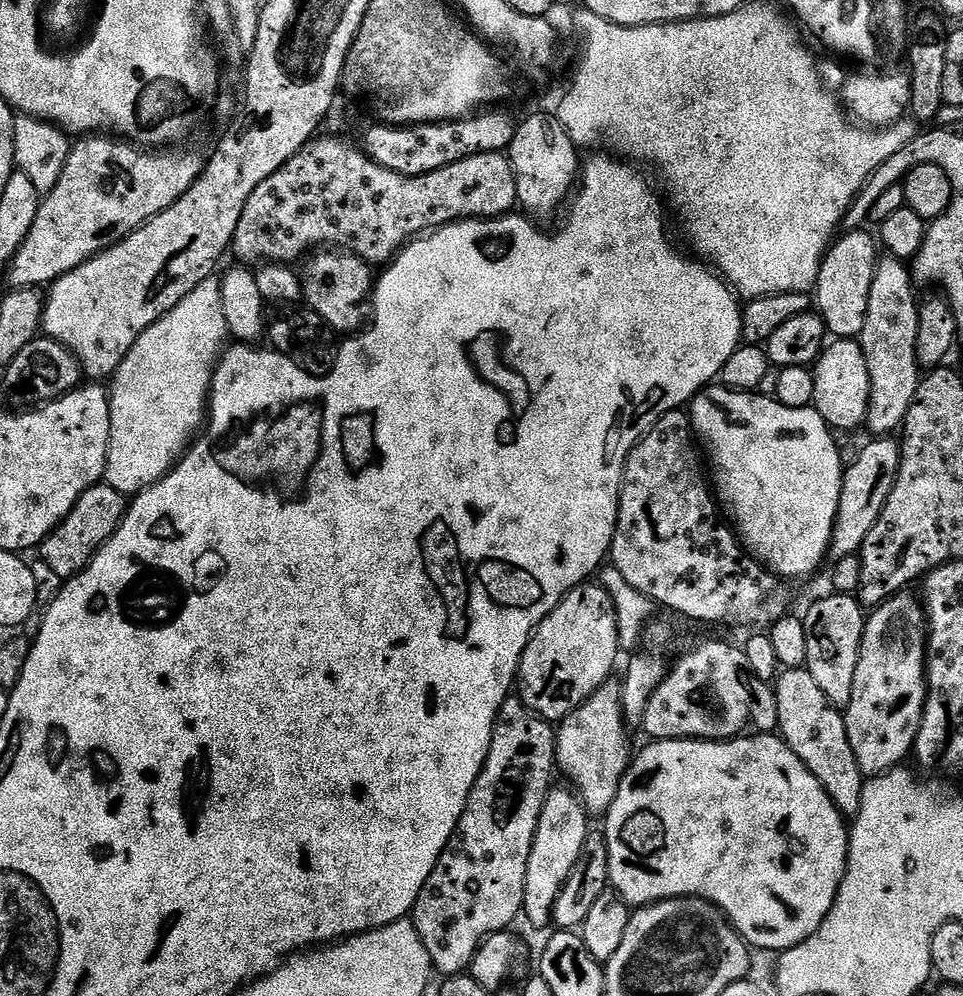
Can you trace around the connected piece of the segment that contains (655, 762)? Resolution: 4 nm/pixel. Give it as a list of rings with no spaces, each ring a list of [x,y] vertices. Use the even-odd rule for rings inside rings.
[[[752,734],[734,740],[652,740],[644,749],[637,751],[628,765],[628,772],[618,786],[618,794],[603,817],[602,835],[610,854],[609,885],[629,906],[657,904],[659,900],[673,900],[679,896],[698,896],[716,905],[727,916],[737,934],[753,949],[765,948],[779,954],[798,946],[810,938],[822,926],[826,914],[834,906],[838,886],[848,865],[848,840],[850,828],[846,818],[834,806],[830,794],[814,778],[811,770],[790,750],[790,746],[776,734]]]

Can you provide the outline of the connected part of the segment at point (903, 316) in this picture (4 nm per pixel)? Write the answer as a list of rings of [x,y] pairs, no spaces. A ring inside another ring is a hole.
[[[884,258],[877,263],[874,286],[870,288],[870,306],[866,310],[866,326],[862,326],[858,337],[866,358],[866,370],[870,374],[866,428],[876,438],[887,437],[903,425],[922,379],[918,362],[920,304],[915,290],[909,265],[905,261]]]

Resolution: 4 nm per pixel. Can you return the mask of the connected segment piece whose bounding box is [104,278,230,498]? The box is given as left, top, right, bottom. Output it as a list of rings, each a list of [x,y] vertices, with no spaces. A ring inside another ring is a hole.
[[[219,279],[202,281],[174,310],[170,310],[154,326],[140,335],[138,342],[126,354],[122,366],[110,380],[110,446],[104,480],[125,498],[135,497],[176,467],[176,461],[188,451],[203,429],[208,411],[208,397],[212,391],[212,373],[226,351],[230,337],[226,314],[222,312],[222,290]]]

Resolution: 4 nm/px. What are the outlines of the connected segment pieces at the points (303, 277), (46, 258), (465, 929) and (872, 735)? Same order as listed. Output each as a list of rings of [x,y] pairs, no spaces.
[[[320,250],[303,261],[299,278],[304,284],[304,300],[330,327],[343,334],[355,334],[370,316],[374,291],[374,268],[362,258],[343,250]]]
[[[89,134],[77,139],[66,158],[58,186],[41,199],[38,218],[34,218],[34,226],[30,228],[30,234],[26,234],[26,242],[22,242],[18,254],[14,254],[6,273],[9,285],[12,288],[51,286],[58,278],[70,274],[70,270],[78,270],[82,262],[105,252],[119,240],[125,240],[145,222],[174,206],[174,202],[178,202],[178,198],[194,186],[206,163],[205,157],[196,152],[176,151],[180,150],[141,150],[131,142],[104,134]]]
[[[509,698],[500,707],[488,757],[470,790],[466,810],[462,810],[462,818],[451,842],[442,850],[410,913],[410,919],[422,938],[422,946],[426,946],[426,954],[430,954],[433,969],[439,975],[441,972],[441,977],[467,973],[482,941],[495,932],[511,929],[511,924],[521,919],[526,894],[526,866],[530,862],[542,806],[554,784],[556,733],[557,729],[549,721],[530,711],[518,698]]]
[[[909,594],[891,596],[865,619],[862,646],[858,654],[858,670],[854,670],[854,694],[843,709],[844,725],[850,738],[850,748],[865,777],[881,776],[899,768],[904,759],[913,755],[920,723],[924,717],[924,703],[928,701],[928,618],[919,599]]]

